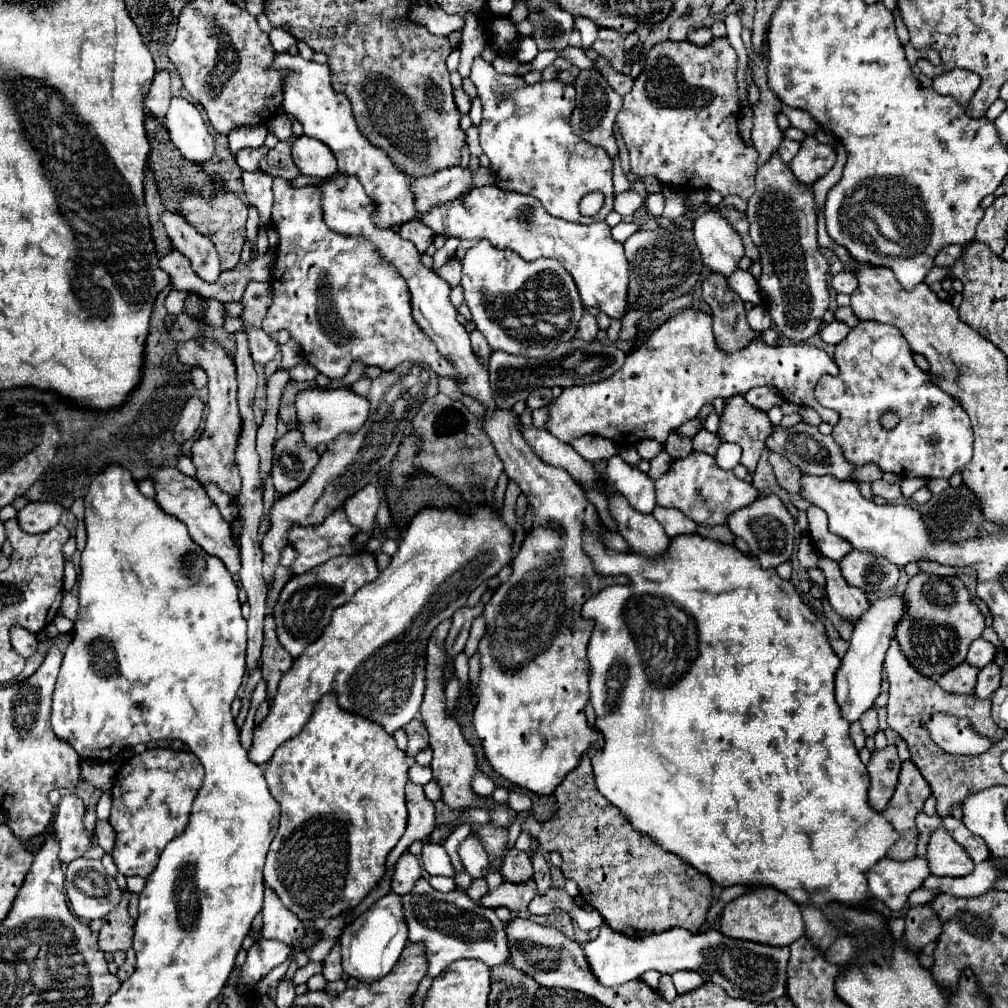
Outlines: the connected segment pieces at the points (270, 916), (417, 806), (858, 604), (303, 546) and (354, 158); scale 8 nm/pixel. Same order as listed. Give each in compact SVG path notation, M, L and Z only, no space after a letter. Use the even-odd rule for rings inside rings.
M265 889L265 903L263 903L263 937L265 939L277 939L291 947L295 947L295 941L303 937L303 923L291 913L271 889Z
M407 783L407 809L409 809L409 823L407 831L401 841L393 847L387 857L387 871L395 867L395 861L411 847L415 841L427 841L431 831L435 829L435 803L429 801L423 793L423 787L417 783Z
M821 557L817 567L825 575L825 581L827 581L825 583L825 591L827 591L827 599L833 605L833 609L841 617L845 617L849 621L857 621L863 615L863 609L867 609L867 605L869 605L865 593L861 589L851 587L843 579L837 561L831 561L831 559Z
M339 507L335 509L323 523L319 525L309 525L309 527L303 527L303 525L293 525L289 535L287 535L287 543L297 551L297 559L295 563L289 567L291 575L301 575L301 573L307 573L307 569L315 567L315 565L321 565L325 563L327 559L331 557L337 557L337 555L355 555L359 549L353 545L353 537L359 533L359 529L355 529L355 525L351 525L347 521L347 515L345 511Z
M275 53L271 69L287 71L283 79L285 113L293 115L303 125L305 137L313 137L329 145L337 157L339 171L359 177L367 195L377 199L375 221L381 227L395 227L401 225L401 221L419 217L419 213L415 213L415 205L411 205L411 193L407 193L407 181L411 181L411 177L399 173L399 169L387 161L387 155L383 151L375 149L363 135L359 135L355 117L351 113L351 103L347 97L343 97L343 93L335 93L331 89L331 71L327 65L305 61L301 55L293 57L289 53Z

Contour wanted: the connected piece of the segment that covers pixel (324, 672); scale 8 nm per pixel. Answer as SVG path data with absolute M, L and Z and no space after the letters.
M477 505L471 509L471 513L463 513L455 507L421 509L411 519L405 537L399 541L397 553L391 557L389 567L375 581L363 585L345 605L333 611L323 635L311 643L293 661L287 675L281 677L277 693L269 705L269 713L265 715L267 719L253 727L249 761L255 765L267 763L281 743L295 737L295 733L303 729L311 717L315 701L319 701L319 697L325 693L335 693L341 709L347 709L359 717L367 717L369 721L381 725L387 733L407 725L417 715L423 701L427 643L431 633L443 619L451 619L453 613L465 605L473 589L509 565L513 541L515 531L489 505Z

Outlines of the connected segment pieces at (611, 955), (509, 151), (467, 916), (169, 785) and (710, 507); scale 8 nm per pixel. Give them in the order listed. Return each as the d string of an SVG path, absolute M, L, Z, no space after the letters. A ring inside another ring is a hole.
M605 923L599 927L599 937L583 945L587 961L595 977L607 985L623 985L631 979L639 979L645 971L655 969L663 975L675 971L695 971L705 983L721 985L721 989L733 999L745 999L751 1003L771 1003L785 995L787 987L787 961L789 947L767 947L751 941L729 939L717 929L691 933L681 927L673 927L647 937L631 939L623 933L615 933Z
M481 55L475 57L469 79L475 83L477 93L481 97L481 105L483 105L483 121L479 127L479 135L481 135L481 147L491 161L491 171L497 177L495 185L503 191L515 191L515 193L533 195L533 197L541 199L543 207L553 217L561 217L561 219L585 223L585 225L603 221L605 215L613 209L611 157L607 155L607 151L603 147L591 145L573 133L569 119L575 109L575 87L561 83L557 79L527 85L517 75L499 75L493 69L493 65L489 61L485 61ZM593 191L601 191L605 195L605 205L601 207L601 211L597 215L583 217L579 213L579 201L587 193L593 193Z
M419 879L415 889L403 897L403 907L409 925L409 941L425 943L427 947L429 977L437 977L443 969L459 959L481 959L487 967L493 967L509 961L511 957L505 923L495 915L493 909L483 909L465 893L439 893L431 889L425 879Z
M147 749L133 755L117 771L117 779L111 787L113 807L109 815L109 823L115 829L115 845L109 855L121 875L147 877L153 873L161 851L183 833L201 781L203 765L189 751Z
M697 451L689 453L683 459L675 459L669 471L655 481L655 493L659 507L675 507L685 517L705 527L725 525L729 515L751 505L759 497L759 491L749 481L737 479L733 471L719 469L711 455Z

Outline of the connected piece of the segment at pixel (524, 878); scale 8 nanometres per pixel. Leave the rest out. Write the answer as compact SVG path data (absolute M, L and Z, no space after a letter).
M509 849L509 855L505 857L503 867L501 867L499 873L501 873L503 881L507 881L507 883L521 885L521 883L531 881L533 879L533 865L531 865L529 853Z

